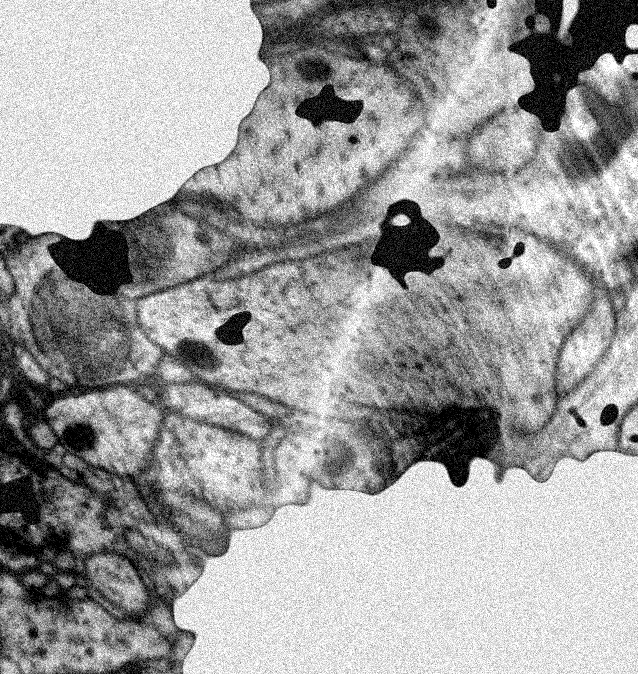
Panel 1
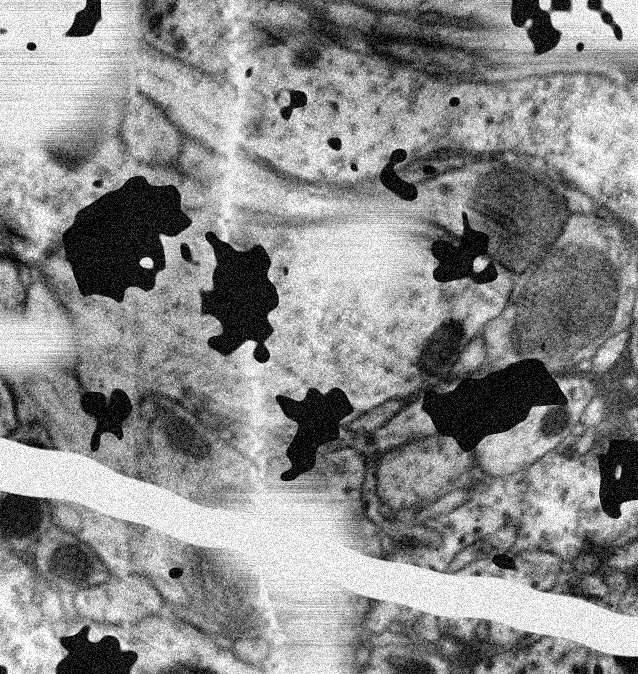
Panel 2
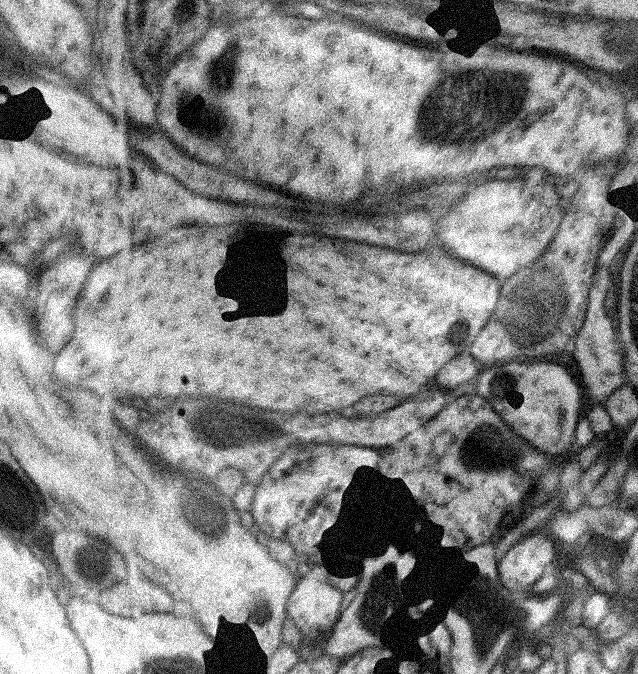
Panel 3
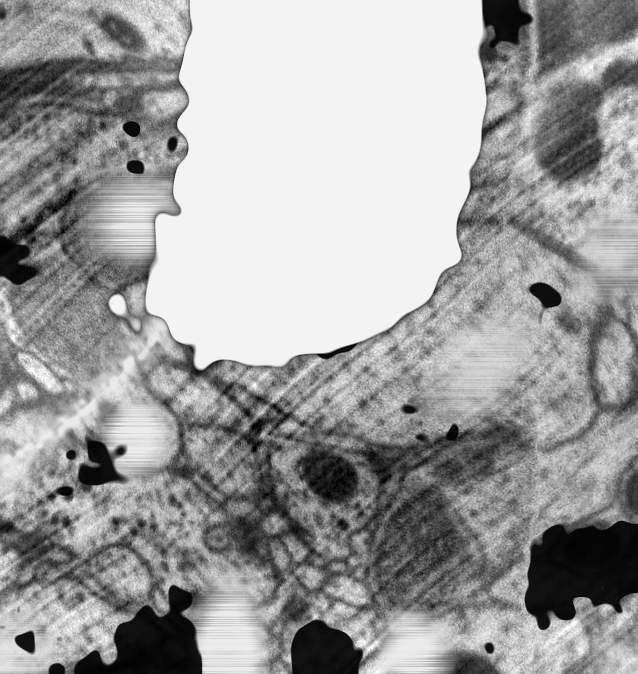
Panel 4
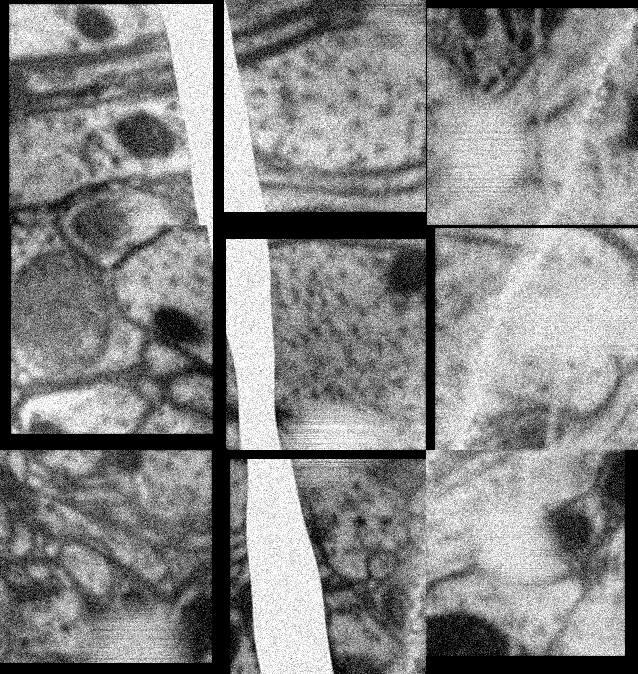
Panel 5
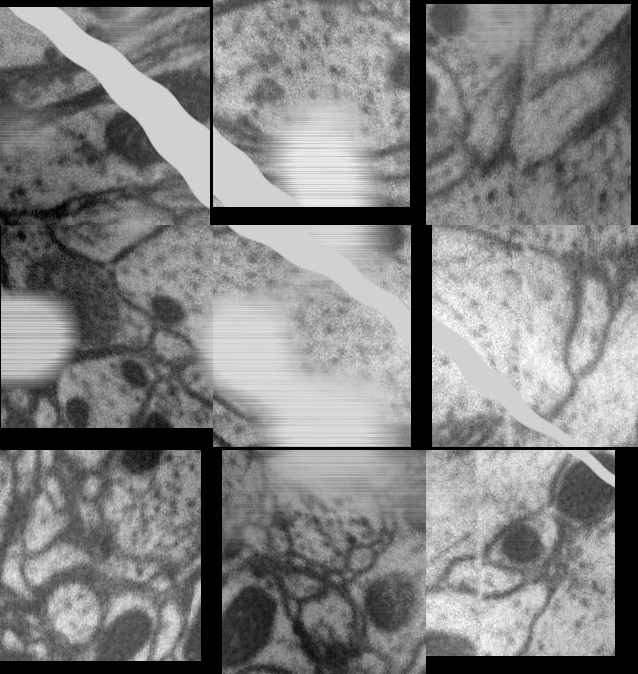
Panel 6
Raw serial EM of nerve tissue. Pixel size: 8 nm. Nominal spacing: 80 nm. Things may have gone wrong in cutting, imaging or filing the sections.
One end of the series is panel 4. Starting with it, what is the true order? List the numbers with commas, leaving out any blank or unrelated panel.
4, 2, 1, 5, 6, 3

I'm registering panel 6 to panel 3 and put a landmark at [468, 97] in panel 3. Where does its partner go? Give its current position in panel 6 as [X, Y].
[185, 88]

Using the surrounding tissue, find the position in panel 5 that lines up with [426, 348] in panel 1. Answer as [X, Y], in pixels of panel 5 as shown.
[451, 392]

